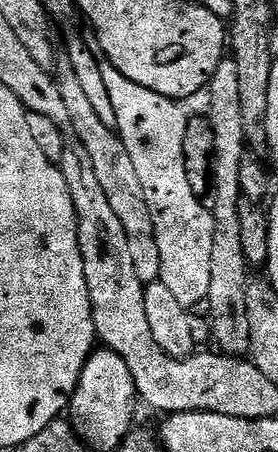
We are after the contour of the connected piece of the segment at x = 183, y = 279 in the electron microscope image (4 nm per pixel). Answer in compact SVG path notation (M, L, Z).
M108 60L102 61L100 75L104 75L108 95L112 95L112 107L116 107L116 130L140 175L151 209L162 264L160 284L168 287L176 303L184 307L203 304L212 287L214 215L207 206L206 209L202 206L203 198L194 194L188 179L184 163L188 113L179 102L156 95L156 91L148 91L140 83L132 83L132 79L126 79Z

